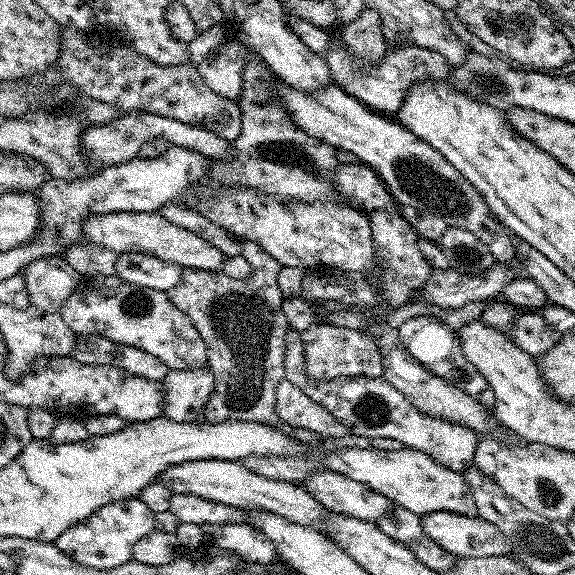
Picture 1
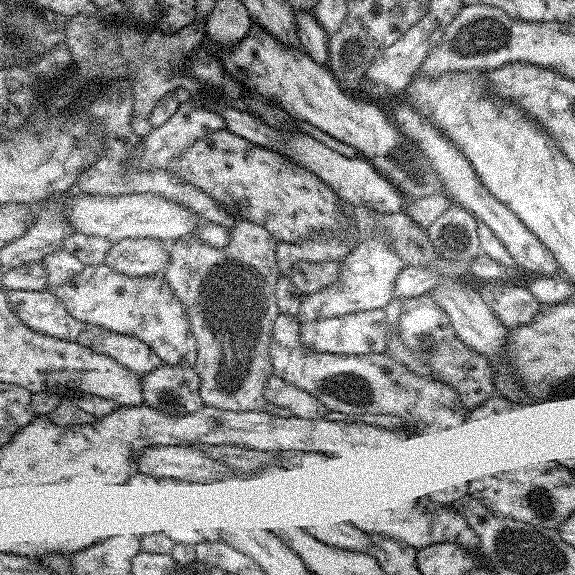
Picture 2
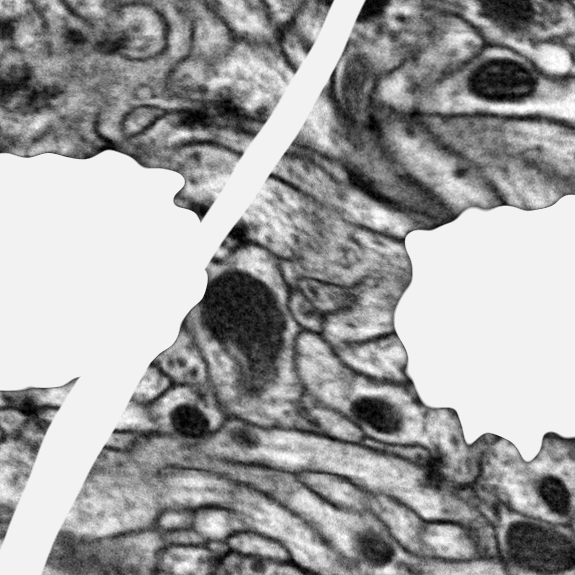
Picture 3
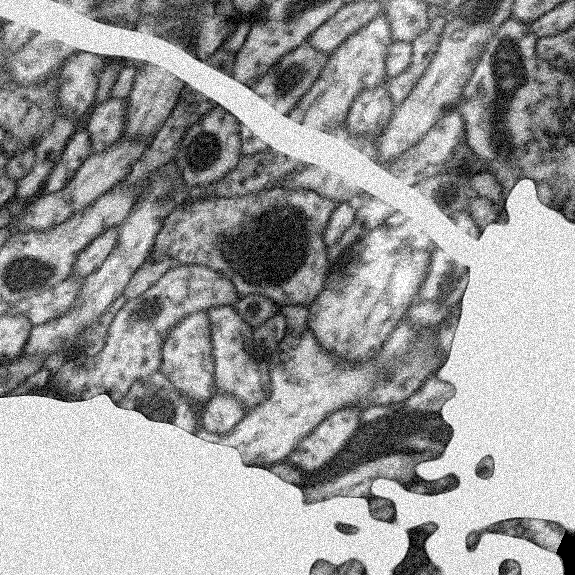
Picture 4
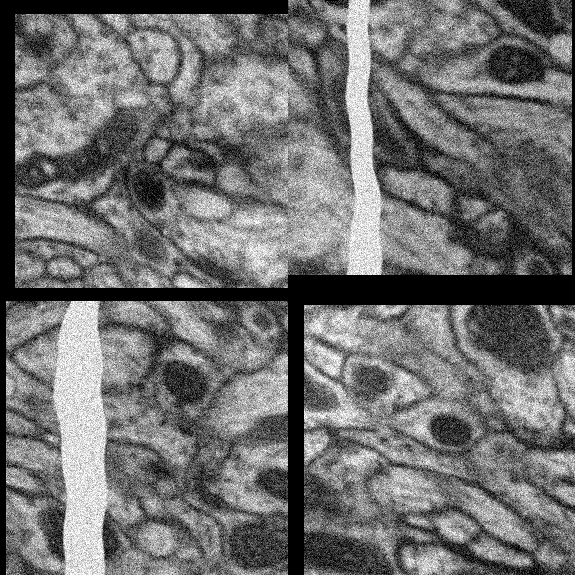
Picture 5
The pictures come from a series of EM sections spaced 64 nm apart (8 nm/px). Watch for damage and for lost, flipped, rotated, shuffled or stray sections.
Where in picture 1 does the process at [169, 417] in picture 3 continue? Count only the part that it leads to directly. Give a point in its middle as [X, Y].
[186, 392]

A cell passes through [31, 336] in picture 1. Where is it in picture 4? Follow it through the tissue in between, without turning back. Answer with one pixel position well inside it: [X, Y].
[352, 18]

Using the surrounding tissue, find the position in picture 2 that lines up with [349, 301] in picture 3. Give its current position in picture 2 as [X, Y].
[330, 279]

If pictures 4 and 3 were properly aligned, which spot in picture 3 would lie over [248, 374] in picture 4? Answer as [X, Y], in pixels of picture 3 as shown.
[371, 302]

